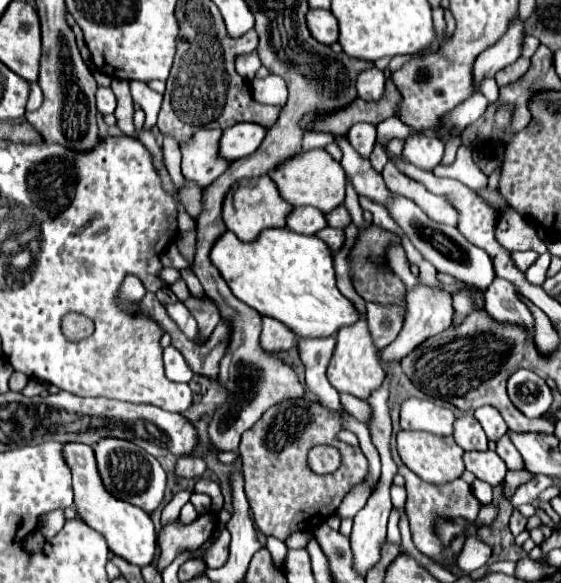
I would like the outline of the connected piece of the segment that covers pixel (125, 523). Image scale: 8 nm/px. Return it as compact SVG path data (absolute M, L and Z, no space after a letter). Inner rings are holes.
M67 443L63 447L63 457L71 469L71 475L73 475L73 495L75 495L73 505L77 509L79 519L105 537L109 551L113 555L123 557L125 561L129 561L137 567L149 565L155 557L155 541L157 541L151 517L147 513L143 513L139 507L113 497L105 489L99 469L97 469L95 453L91 447L87 447L83 443Z

